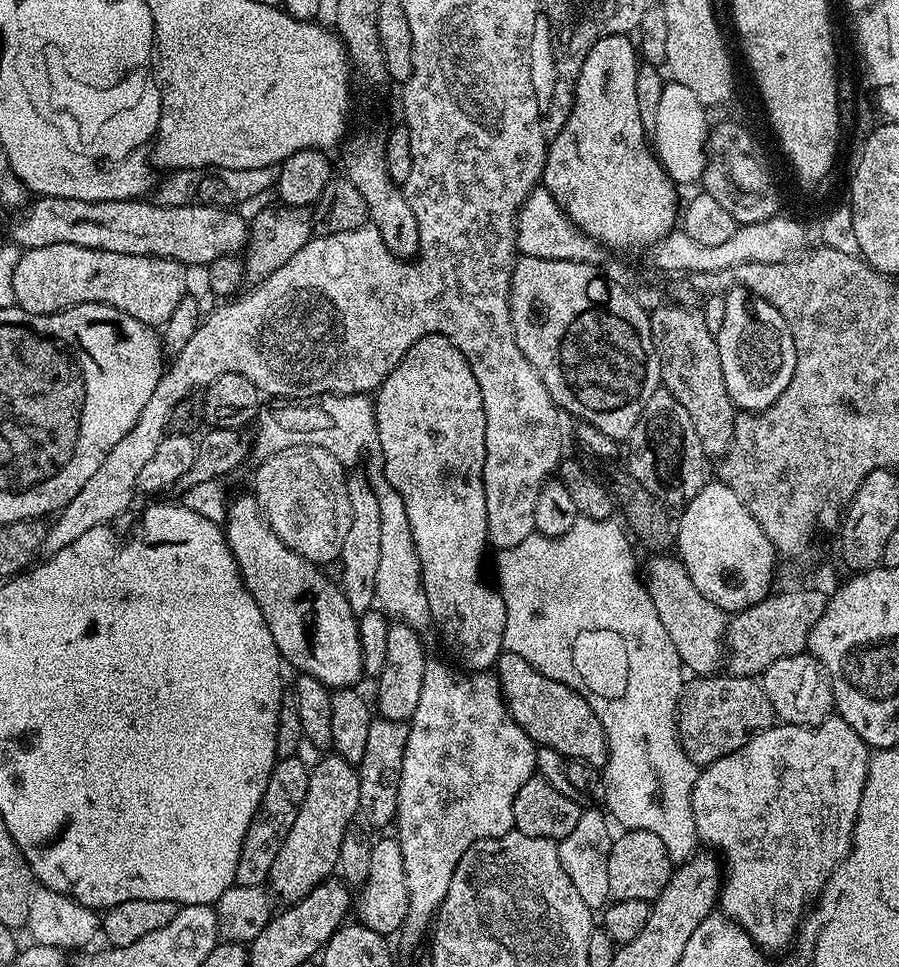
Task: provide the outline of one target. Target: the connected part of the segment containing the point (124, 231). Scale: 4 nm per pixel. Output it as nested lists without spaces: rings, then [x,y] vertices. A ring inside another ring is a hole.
[[[41,196],[33,199],[28,207],[19,213],[20,216],[12,224],[11,243],[19,244],[21,249],[41,248],[42,246],[54,246],[55,244],[69,244],[70,246],[86,246],[90,250],[106,250],[114,254],[126,254],[127,256],[157,256],[158,258],[170,258],[178,263],[191,266],[200,264],[206,266],[223,256],[235,256],[245,247],[249,237],[249,221],[242,219],[231,207],[216,207],[193,202],[186,205],[160,205],[148,198],[135,200],[79,200],[78,198],[58,198],[57,196]]]

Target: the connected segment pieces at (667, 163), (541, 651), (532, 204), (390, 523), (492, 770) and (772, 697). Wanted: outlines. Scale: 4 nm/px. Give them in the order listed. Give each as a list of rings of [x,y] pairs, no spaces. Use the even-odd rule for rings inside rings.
[[[675,82],[665,83],[662,98],[658,101],[657,128],[654,135],[654,151],[660,158],[660,165],[668,171],[668,176],[680,186],[688,184],[691,180],[699,181],[704,174],[704,163],[708,160],[708,129],[710,119],[706,113],[706,105],[698,102],[687,86]]]
[[[580,516],[566,534],[534,534],[526,542],[518,542],[518,546],[495,553],[496,580],[500,583],[498,596],[506,606],[504,648],[526,658],[534,670],[570,686],[570,690],[590,702],[590,710],[602,722],[608,739],[608,760],[602,769],[603,807],[607,815],[615,823],[617,820],[621,829],[650,830],[650,834],[658,834],[673,865],[679,866],[691,859],[698,848],[692,809],[698,766],[684,753],[676,731],[676,710],[686,687],[686,669],[659,621],[641,577],[636,577],[633,541],[614,521]]]
[[[543,186],[533,188],[526,202],[516,215],[516,246],[520,256],[536,258],[558,258],[582,262],[583,264],[603,265],[606,249],[594,238],[590,238],[558,206],[554,194]]]
[[[382,474],[373,475],[371,481],[374,494],[378,494],[378,506],[382,513],[382,546],[380,547],[378,561],[375,603],[379,605],[393,621],[408,624],[417,630],[424,630],[427,624],[431,625],[433,623],[432,612],[428,609],[430,596],[429,593],[424,593],[424,588],[420,585],[422,573],[420,563],[416,557],[414,538],[410,534],[410,522],[406,518],[406,506],[402,506],[402,498],[398,494],[398,490],[394,490],[394,486],[390,486],[390,482]]]
[[[436,658],[429,659],[426,674],[422,678],[422,694],[418,697],[418,706],[408,724],[408,737],[406,738],[402,760],[402,778],[398,782],[398,806],[396,807],[396,819],[394,821],[394,829],[396,828],[394,836],[402,846],[402,866],[406,870],[406,890],[408,891],[406,916],[398,933],[398,939],[404,948],[418,947],[420,939],[423,936],[425,939],[429,933],[430,925],[446,898],[446,890],[450,890],[450,878],[454,874],[462,854],[466,854],[466,850],[470,850],[470,846],[474,842],[486,838],[498,838],[502,834],[513,831],[514,798],[518,798],[518,790],[522,790],[522,786],[526,786],[529,778],[536,775],[536,749],[538,745],[536,741],[529,738],[528,732],[522,726],[518,726],[518,722],[510,714],[508,703],[504,701],[504,695],[500,689],[500,681],[488,670],[469,671],[467,674],[461,674],[455,667],[453,668],[447,668],[442,661],[436,660]]]
[[[811,654],[778,658],[778,662],[762,674],[762,687],[777,721],[811,726],[821,724],[833,715],[836,699],[832,693],[832,679]]]

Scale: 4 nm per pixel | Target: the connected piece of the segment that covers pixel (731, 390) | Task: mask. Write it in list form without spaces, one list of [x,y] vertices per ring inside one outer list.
[[[735,287],[723,293],[726,318],[722,322],[722,330],[715,332],[718,358],[722,358],[722,378],[726,378],[726,390],[732,403],[745,413],[759,414],[765,412],[782,395],[786,386],[790,386],[790,378],[794,378],[796,347],[786,318],[774,310],[771,302],[763,300],[761,296],[753,296],[748,288]]]

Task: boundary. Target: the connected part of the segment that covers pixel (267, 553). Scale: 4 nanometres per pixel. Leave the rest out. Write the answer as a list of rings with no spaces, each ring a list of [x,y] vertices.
[[[255,495],[240,496],[237,500],[235,497],[229,503],[226,535],[246,590],[250,590],[254,602],[258,602],[258,610],[262,610],[266,626],[270,626],[270,634],[274,637],[274,646],[278,646],[281,661],[285,665],[293,664],[297,673],[318,678],[318,682],[325,684],[329,690],[359,685],[359,680],[364,676],[364,667],[362,646],[358,642],[358,616],[350,610],[350,602],[346,602],[340,586],[331,581],[317,565],[284,545],[282,538],[274,534],[274,530],[260,515]]]

